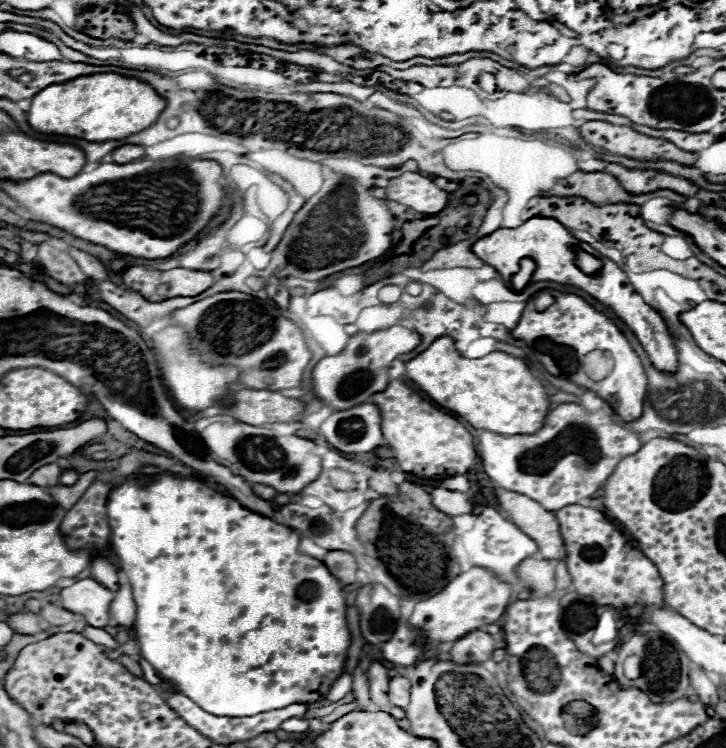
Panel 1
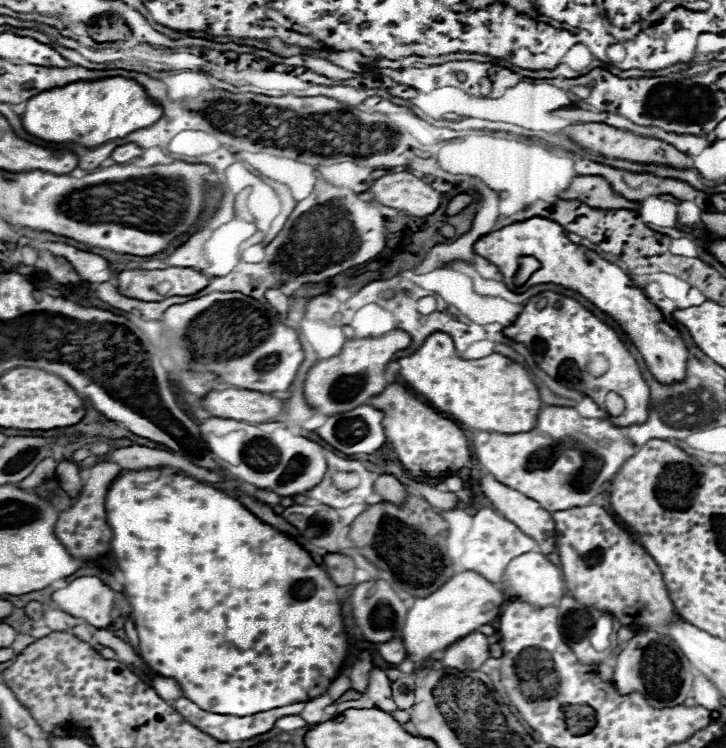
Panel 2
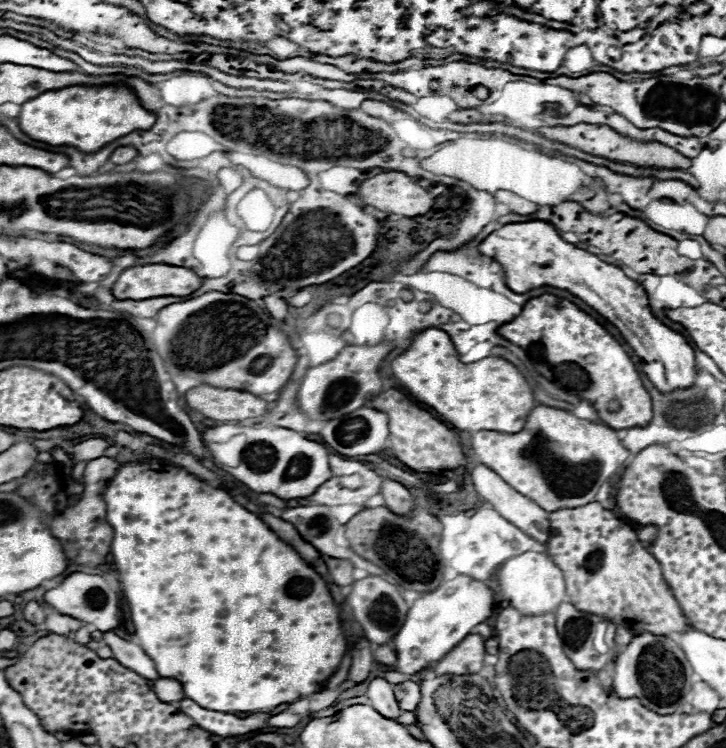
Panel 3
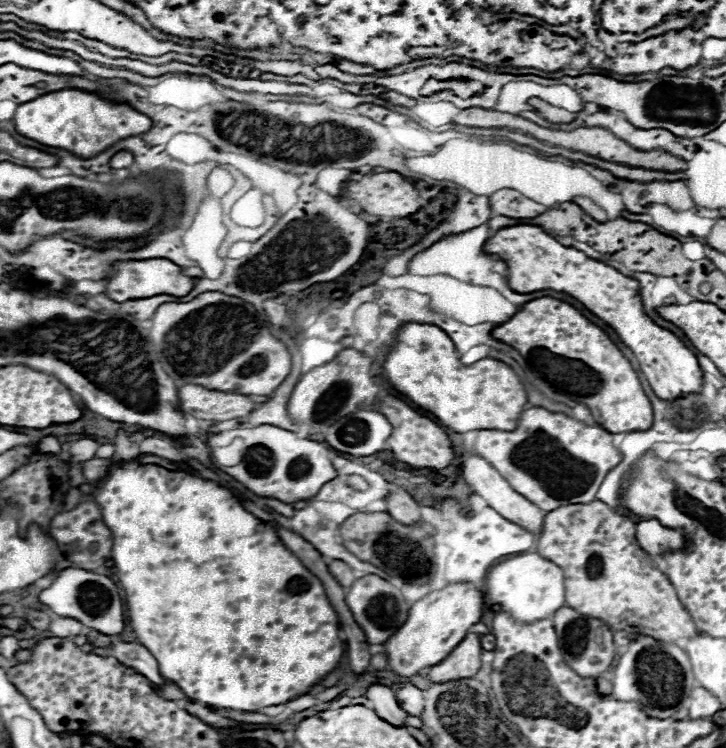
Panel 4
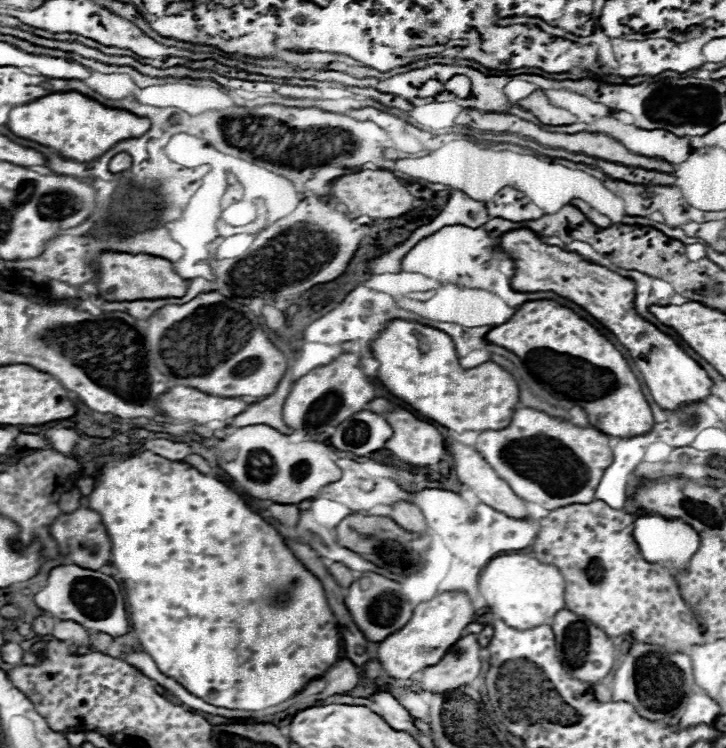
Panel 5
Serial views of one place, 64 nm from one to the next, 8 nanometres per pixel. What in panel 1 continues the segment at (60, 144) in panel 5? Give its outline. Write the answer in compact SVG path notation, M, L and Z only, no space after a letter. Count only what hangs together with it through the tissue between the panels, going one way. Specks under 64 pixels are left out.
M94 74L44 88L32 98L30 110L26 114L28 124L40 134L106 142L120 140L148 128L158 120L164 108L166 100L160 98L146 82L120 74Z

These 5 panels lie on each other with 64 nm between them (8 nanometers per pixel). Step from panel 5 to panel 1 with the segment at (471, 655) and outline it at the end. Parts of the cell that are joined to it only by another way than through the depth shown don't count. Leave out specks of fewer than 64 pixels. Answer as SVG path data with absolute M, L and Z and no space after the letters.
M470 632L468 636L460 638L458 642L454 642L454 646L450 648L448 660L452 660L454 664L480 664L488 658L492 658L494 652L494 640L490 634L486 632Z

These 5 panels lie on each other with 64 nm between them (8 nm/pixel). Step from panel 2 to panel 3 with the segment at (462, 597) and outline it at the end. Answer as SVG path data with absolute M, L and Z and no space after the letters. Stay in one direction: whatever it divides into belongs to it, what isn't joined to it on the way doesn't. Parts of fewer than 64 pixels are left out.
M458 576L424 594L412 604L404 620L404 628L400 628L396 638L392 638L390 642L396 652L396 662L392 664L392 668L400 674L416 674L422 668L434 666L470 634L470 628L484 622L492 614L492 610L494 590L488 584L468 576Z

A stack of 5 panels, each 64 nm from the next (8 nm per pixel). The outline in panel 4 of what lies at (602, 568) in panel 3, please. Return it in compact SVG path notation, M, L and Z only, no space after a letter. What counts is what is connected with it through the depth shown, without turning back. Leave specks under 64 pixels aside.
M600 500L592 504L572 504L572 508L556 508L546 514L542 534L538 538L538 554L562 568L566 580L566 606L572 610L602 620L612 632L636 628L638 636L652 636L666 644L692 638L698 634L690 612L680 604L668 576L656 568L656 562L640 548L634 522L618 514Z

